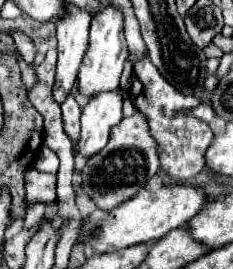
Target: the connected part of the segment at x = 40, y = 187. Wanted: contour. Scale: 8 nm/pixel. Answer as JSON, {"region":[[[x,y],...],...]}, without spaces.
{"region":[[[28,168],[24,172],[24,190],[26,190],[26,196],[24,196],[26,208],[38,202],[42,204],[48,204],[50,200],[54,202],[56,200],[56,174],[44,174],[40,170]]]}

